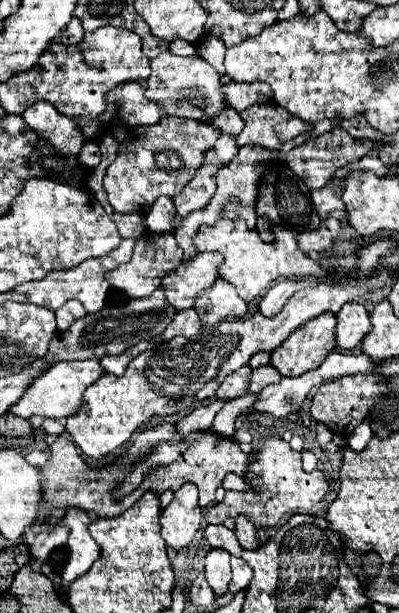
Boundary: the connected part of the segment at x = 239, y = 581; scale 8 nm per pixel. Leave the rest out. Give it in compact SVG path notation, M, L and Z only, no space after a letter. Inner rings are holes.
M231 557L231 569L233 569L233 579L229 583L229 593L237 593L237 591L241 591L241 589L245 589L249 585L253 571L239 557Z

